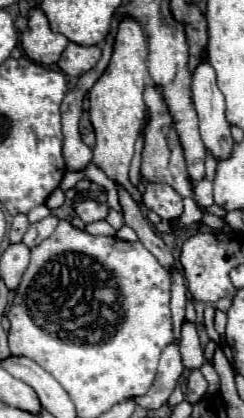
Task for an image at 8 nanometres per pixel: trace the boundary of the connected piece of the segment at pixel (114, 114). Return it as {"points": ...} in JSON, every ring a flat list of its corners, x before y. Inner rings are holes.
{"points":[[124,17,118,25,118,33,114,37,114,51,112,59,102,73,102,77,96,81,96,85,90,89,90,121,96,131,96,147,94,147,94,163,116,183,124,185,130,195,142,203,140,191,134,189,134,185,128,181,128,167,134,155,134,143,138,139,144,115,146,115,146,103,142,99,144,93,144,79,148,73,146,67,148,57,148,43,144,37,144,31,138,21,132,17]]}

